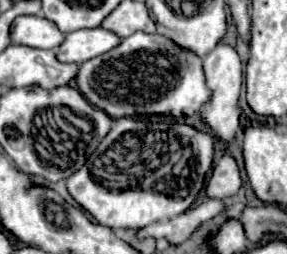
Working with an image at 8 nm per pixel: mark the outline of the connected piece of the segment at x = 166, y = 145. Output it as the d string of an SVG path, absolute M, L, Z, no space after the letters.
M135 117L113 119L111 133L101 141L95 153L87 159L87 165L79 173L67 179L67 189L71 197L89 211L105 227L123 227L123 229L141 229L155 221L173 219L185 213L199 191L205 185L207 173L213 163L213 137L207 131L199 131L191 125L181 123L155 123Z

